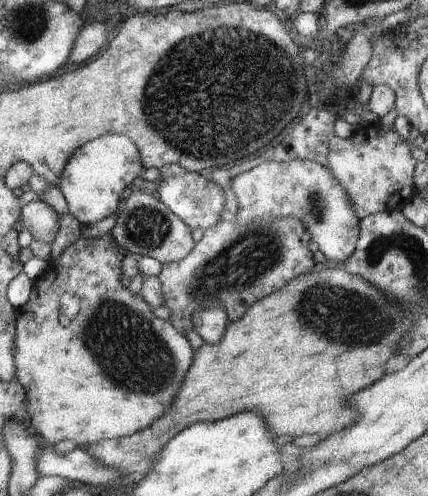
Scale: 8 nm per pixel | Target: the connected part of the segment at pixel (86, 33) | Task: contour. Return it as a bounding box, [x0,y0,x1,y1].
[67,20,107,64]

